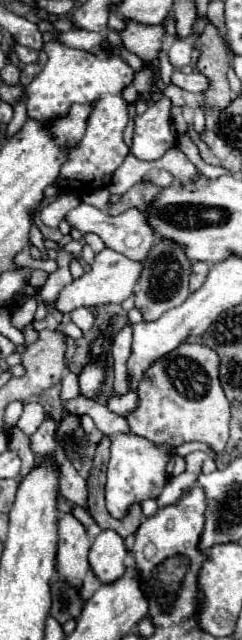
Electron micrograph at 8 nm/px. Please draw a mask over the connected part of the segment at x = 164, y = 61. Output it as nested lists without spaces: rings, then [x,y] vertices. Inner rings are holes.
[[[161,51],[161,55],[159,55],[159,61],[161,61],[161,65],[159,65],[159,71],[161,71],[161,81],[165,83],[165,87],[167,85],[171,85],[171,71],[175,71],[175,67],[169,63],[169,59],[167,59],[167,55]]]

